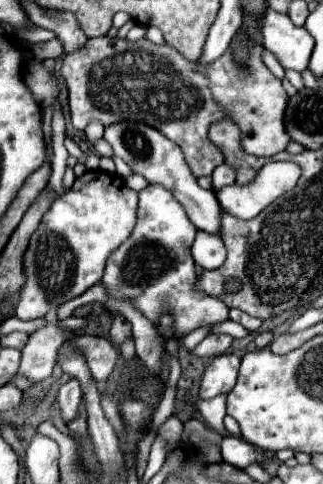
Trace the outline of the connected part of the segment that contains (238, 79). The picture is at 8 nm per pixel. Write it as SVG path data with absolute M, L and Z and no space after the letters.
M239 33L231 41L229 49L219 57L219 61L213 61L209 65L199 65L193 61L187 61L177 49L171 45L155 45L149 39L141 39L137 43L129 43L127 39L109 39L95 37L89 39L87 45L75 53L67 53L63 59L61 75L65 79L65 85L69 89L69 107L71 107L71 123L75 129L85 131L85 127L91 121L101 121L105 127L121 121L141 121L153 129L159 129L165 137L169 137L173 143L177 143L187 163L191 165L191 171L195 177L211 175L217 165L223 163L223 153L209 141L207 129L211 121L219 121L219 117L225 117L231 113L235 117L235 123L239 125L243 133L243 147L251 149L253 155L271 157L281 151L285 151L289 137L283 129L283 109L287 107L287 93L281 85L281 79L277 79L261 61L261 45L249 45L247 59L237 61L235 59L235 41L239 41Z

